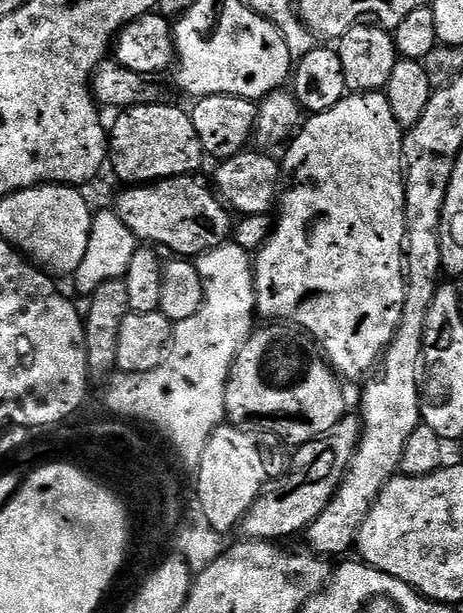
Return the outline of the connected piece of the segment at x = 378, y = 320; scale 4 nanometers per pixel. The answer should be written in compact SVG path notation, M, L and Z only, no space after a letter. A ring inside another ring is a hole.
M351 92L341 99L329 112L310 115L298 127L297 133L290 139L286 147L287 155L281 158L281 174L291 181L291 186L284 185L281 190L281 201L277 206L277 221L274 223L267 243L260 246L253 258L255 268L255 308L258 317L270 320L275 324L290 324L311 335L317 343L328 366L339 375L340 379L368 377L380 365L387 346L395 339L399 321L403 315L403 301L407 291L407 275L405 273L405 159L403 157L404 127L399 125L397 116L393 116L393 108L389 108L389 100L383 92Z

